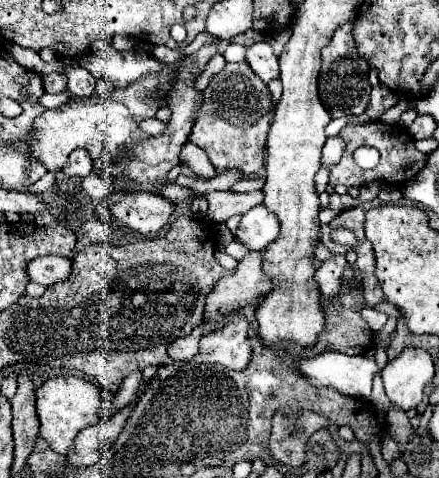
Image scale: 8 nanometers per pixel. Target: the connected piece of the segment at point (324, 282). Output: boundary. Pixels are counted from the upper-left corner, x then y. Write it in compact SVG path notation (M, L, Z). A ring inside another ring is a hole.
M333 255L329 261L325 261L317 269L317 281L321 285L321 293L331 301L339 295L341 285L343 285L343 271L347 267L347 261L343 255Z

